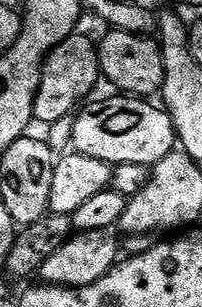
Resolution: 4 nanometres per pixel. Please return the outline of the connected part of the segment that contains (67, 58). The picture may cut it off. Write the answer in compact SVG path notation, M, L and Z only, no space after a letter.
M74 32L51 51L45 60L45 67L41 69L41 83L35 96L33 117L38 123L61 122L65 117L68 119L90 97L88 94L96 88L97 81L100 83L103 78L97 47L96 41L84 38L81 32Z

